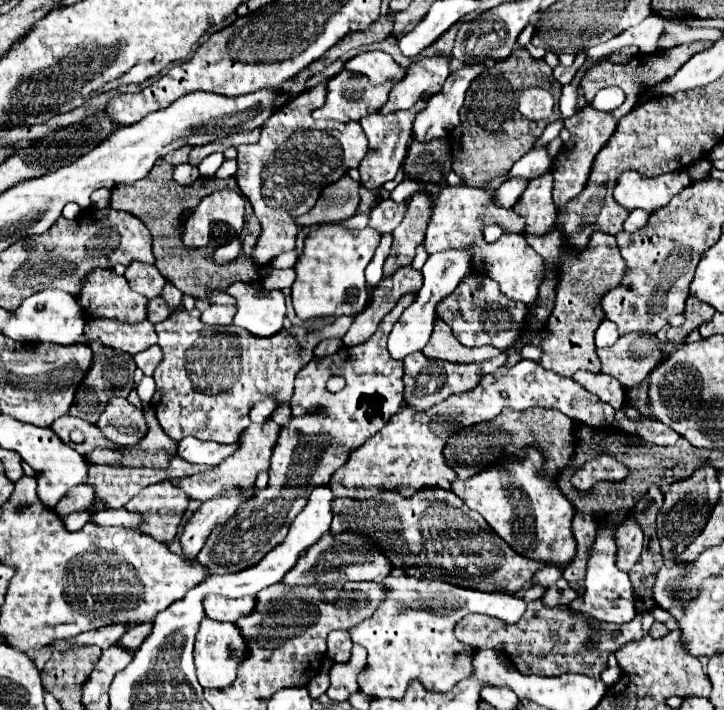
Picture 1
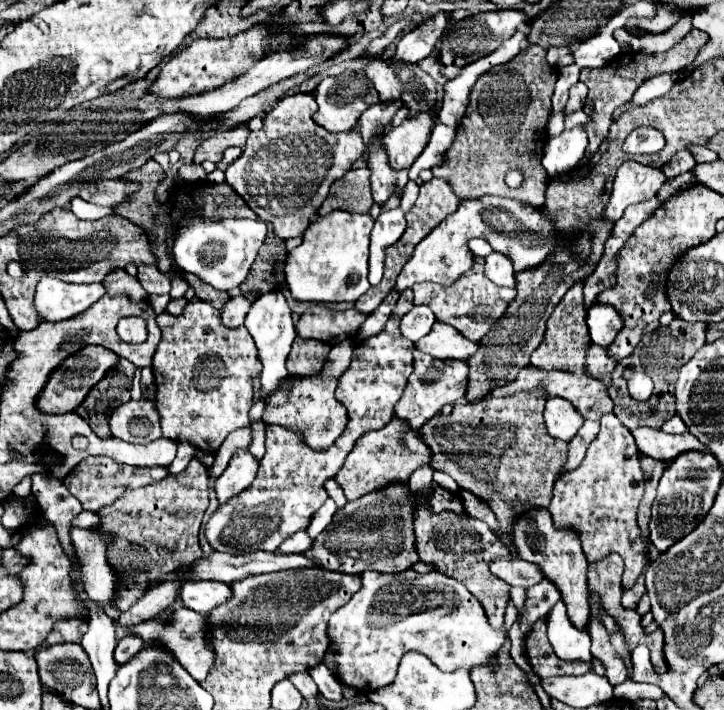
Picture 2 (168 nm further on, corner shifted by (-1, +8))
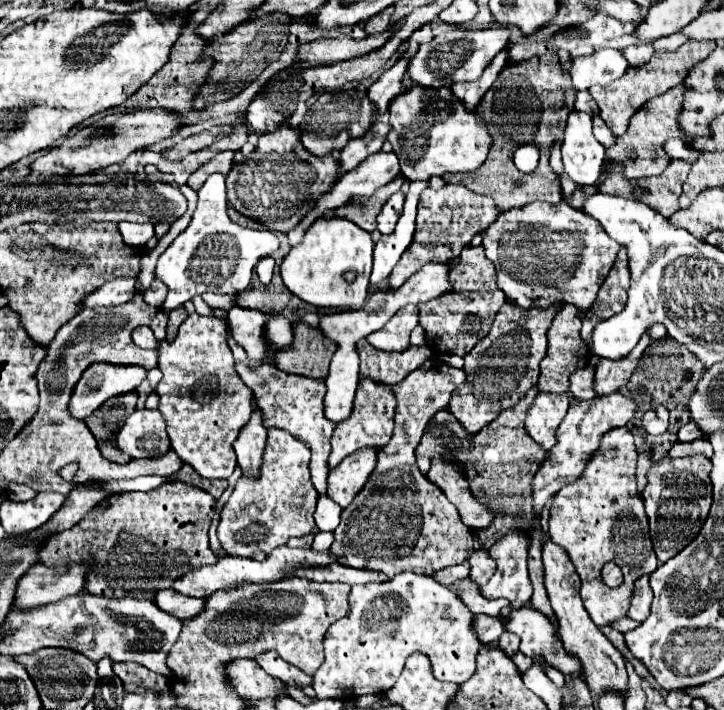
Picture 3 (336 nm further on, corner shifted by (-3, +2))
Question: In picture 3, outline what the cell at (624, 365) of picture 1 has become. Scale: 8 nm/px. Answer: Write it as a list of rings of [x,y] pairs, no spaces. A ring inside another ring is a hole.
[[[584,366],[582,370],[576,370],[570,376],[570,394],[574,398],[582,400],[590,400],[594,398],[594,390],[592,390],[592,382],[594,382],[594,368],[592,366]]]

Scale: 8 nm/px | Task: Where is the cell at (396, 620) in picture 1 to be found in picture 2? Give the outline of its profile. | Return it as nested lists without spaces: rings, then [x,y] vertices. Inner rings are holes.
[[[364,572],[362,574],[362,590],[358,594],[354,594],[348,604],[338,608],[328,620],[330,642],[336,646],[336,662],[338,662],[336,676],[340,682],[346,682],[360,692],[372,692],[372,690],[384,688],[384,686],[392,684],[392,680],[396,678],[396,668],[398,668],[402,656],[410,650],[422,652],[424,656],[428,656],[432,660],[432,664],[436,664],[444,672],[452,672],[456,668],[470,670],[480,664],[488,664],[488,668],[492,668],[492,670],[500,668],[498,666],[498,652],[506,640],[506,626],[496,630],[488,622],[488,616],[486,616],[480,600],[476,600],[476,596],[472,592],[468,592],[464,584],[460,584],[454,578],[448,578],[444,574],[438,574],[438,572],[424,574],[424,616],[410,616],[410,618],[404,618],[392,626],[374,628],[370,612],[372,612],[372,602],[378,596],[380,588],[382,588],[380,572]]]

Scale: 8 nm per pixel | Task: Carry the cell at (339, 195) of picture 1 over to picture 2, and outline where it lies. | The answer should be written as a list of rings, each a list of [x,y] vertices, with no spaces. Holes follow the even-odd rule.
[[[352,168],[340,180],[336,180],[336,184],[332,184],[324,204],[318,208],[318,216],[324,216],[332,210],[368,214],[372,204],[374,200],[370,192],[370,170]]]

